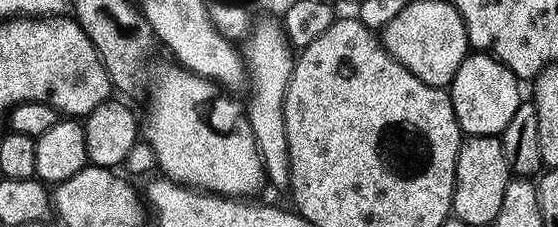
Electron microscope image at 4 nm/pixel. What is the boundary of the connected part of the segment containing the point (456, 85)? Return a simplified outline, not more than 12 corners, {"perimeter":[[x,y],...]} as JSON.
{"perimeter":[[489,53],[462,60],[448,91],[468,136],[498,136],[521,83]]}

